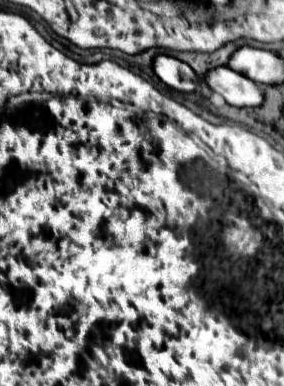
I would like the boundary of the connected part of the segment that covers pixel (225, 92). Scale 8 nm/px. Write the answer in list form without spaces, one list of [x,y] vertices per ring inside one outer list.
[[[214,67],[204,75],[210,91],[220,93],[228,105],[234,107],[258,107],[262,105],[262,91],[244,75],[232,71],[230,67]]]

